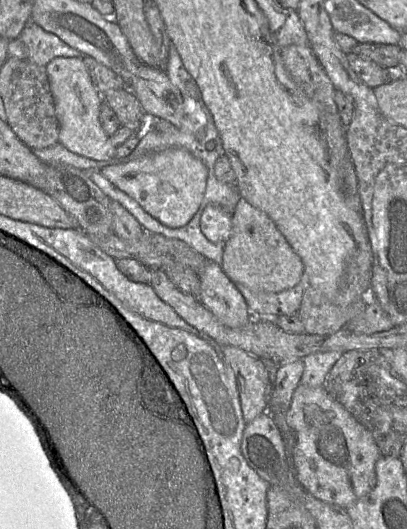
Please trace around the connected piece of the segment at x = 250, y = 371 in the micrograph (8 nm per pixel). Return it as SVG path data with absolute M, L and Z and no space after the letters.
M224 345L222 351L235 375L241 411L245 423L268 411L271 379L266 364L234 346Z

